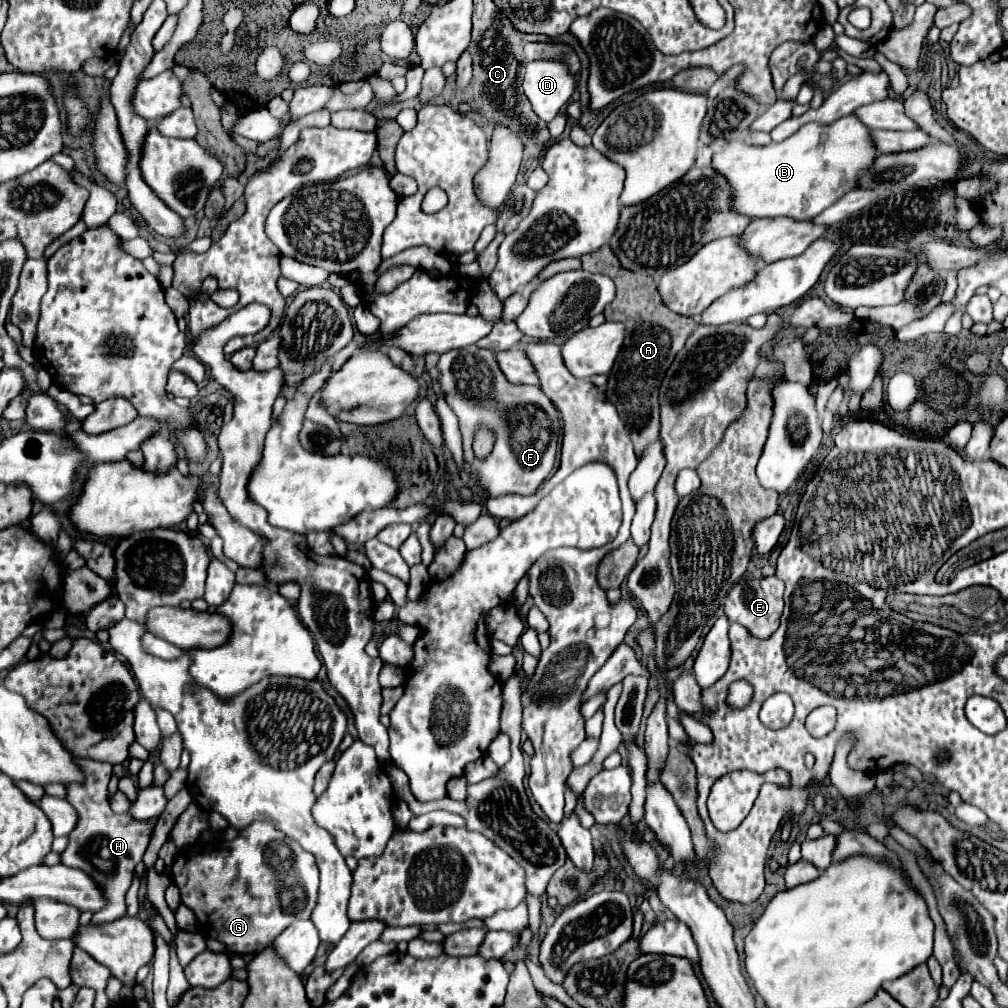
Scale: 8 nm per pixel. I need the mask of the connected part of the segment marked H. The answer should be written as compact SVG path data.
M75 760L79 768L85 774L85 780L81 784L67 784L67 802L77 810L79 822L77 828L69 834L69 846L61 854L61 860L65 866L79 866L85 870L105 892L109 904L95 912L93 924L101 922L113 922L121 916L125 916L125 892L131 886L133 870L143 860L143 854L149 846L151 832L157 824L157 818L151 818L147 822L133 820L129 814L115 814L107 800L107 784L113 774L113 766L109 762L97 762L97 760Z

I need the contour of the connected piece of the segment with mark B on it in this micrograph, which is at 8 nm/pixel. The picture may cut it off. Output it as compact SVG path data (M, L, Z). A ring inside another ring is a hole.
M849 114L829 126L805 124L787 140L767 146L749 146L741 140L731 140L713 156L711 166L733 188L733 210L737 214L749 218L785 216L811 220L837 202L841 194L855 188L859 174L873 164L877 154L869 128Z

